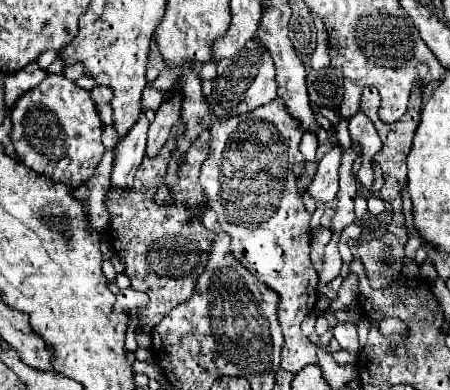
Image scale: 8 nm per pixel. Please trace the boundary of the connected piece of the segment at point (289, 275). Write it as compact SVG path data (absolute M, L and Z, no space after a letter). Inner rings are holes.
M277 98L245 116L215 122L211 128L211 152L201 168L199 182L207 204L217 212L223 232L231 238L231 254L257 280L279 294L277 318L285 338L281 368L299 372L307 364L317 364L315 344L301 332L301 322L317 304L317 272L309 260L309 220L297 190L293 164L303 164L299 152L303 136L301 124L291 118Z

